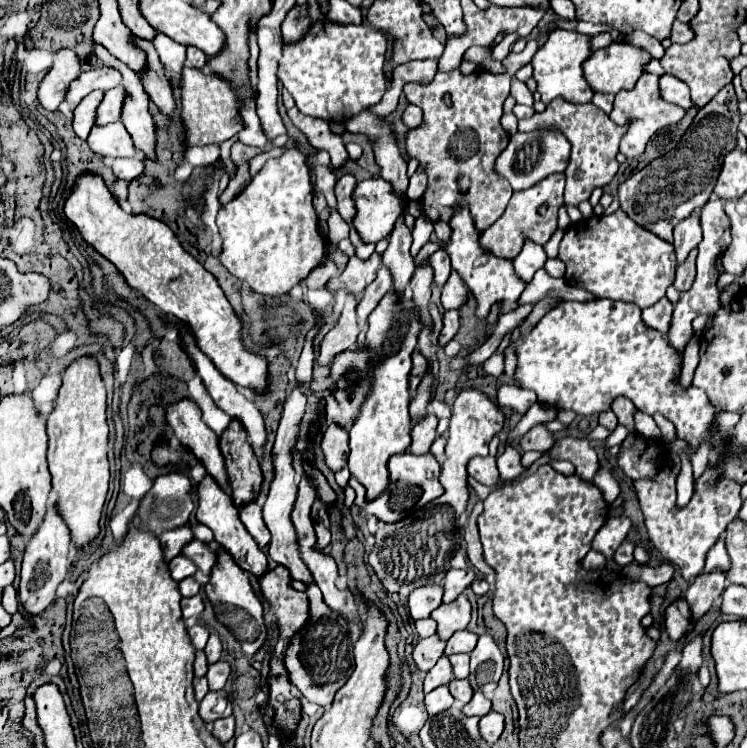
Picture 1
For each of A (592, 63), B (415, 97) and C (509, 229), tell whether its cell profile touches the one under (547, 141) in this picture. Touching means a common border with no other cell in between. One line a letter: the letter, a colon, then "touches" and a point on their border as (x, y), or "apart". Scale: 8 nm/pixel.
A: apart
B: touches (497, 172)
C: touches (538, 181)

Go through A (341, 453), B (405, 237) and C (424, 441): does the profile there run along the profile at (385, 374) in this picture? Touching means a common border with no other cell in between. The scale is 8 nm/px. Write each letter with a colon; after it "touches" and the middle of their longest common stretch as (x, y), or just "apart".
A: touches (348, 448)
B: touches (396, 295)
C: touches (410, 437)

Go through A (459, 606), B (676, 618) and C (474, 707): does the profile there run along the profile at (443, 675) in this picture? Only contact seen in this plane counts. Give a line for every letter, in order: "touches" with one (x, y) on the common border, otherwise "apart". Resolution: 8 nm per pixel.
A: apart
B: apart
C: apart

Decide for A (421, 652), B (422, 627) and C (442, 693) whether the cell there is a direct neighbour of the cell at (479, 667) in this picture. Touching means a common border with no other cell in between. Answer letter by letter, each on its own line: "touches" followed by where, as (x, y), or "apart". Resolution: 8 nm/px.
A: apart
B: apart
C: apart

